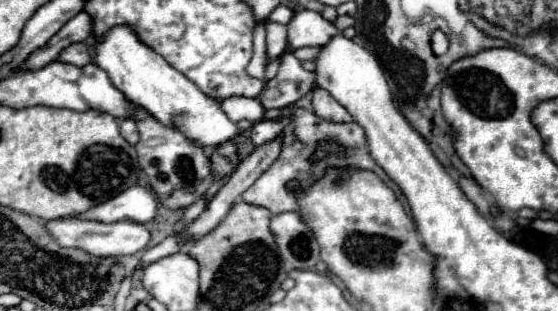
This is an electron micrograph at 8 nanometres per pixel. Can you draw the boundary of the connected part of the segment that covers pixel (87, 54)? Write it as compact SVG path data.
M87 41L69 45L67 49L63 49L63 53L59 57L61 63L69 63L75 67L85 67L87 63L91 63L91 59L93 59L93 53L91 53L91 47L87 45Z

